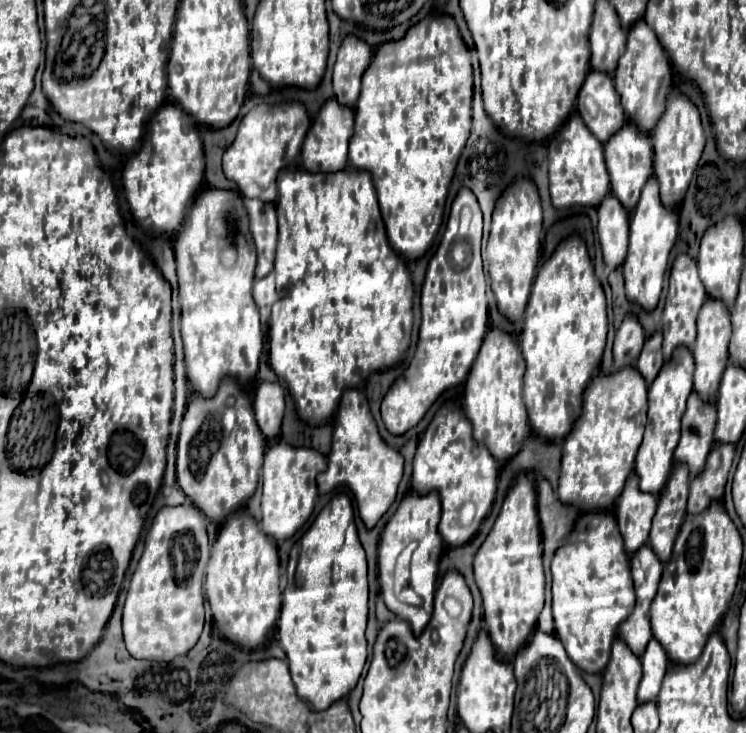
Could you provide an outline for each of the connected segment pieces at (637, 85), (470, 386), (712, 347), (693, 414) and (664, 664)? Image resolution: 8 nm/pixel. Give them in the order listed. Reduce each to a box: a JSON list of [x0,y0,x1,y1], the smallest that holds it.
[[614,20,672,132],[464,328,530,460],[694,298,730,400],[674,392,716,476],[638,638,668,704]]

